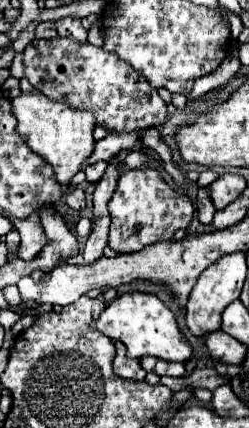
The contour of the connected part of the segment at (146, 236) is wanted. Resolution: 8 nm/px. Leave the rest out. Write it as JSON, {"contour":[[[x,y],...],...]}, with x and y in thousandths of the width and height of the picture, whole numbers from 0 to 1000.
{"contour":[[[518,395],[478,414],[478,437],[438,470],[438,577],[470,591],[542,591],[622,563],[687,563],[711,535],[759,530],[783,484],[759,460],[703,451],[663,423],[647,423],[622,395]]]}

